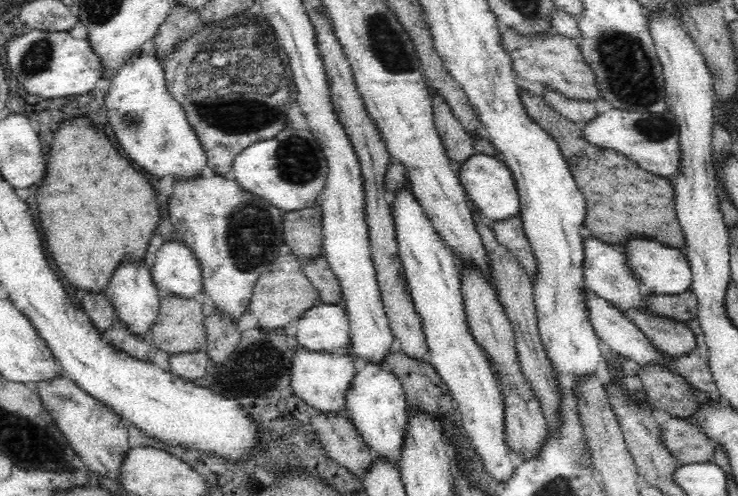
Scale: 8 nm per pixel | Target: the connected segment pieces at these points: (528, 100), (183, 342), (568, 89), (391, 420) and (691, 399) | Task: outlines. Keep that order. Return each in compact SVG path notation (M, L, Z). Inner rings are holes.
M522 87L519 93L530 118L558 142L577 188L586 199L587 234L620 249L630 240L654 240L676 250L686 247L686 237L675 209L675 180L650 173L619 152L595 147L583 136L584 123L564 118L540 96L531 96Z
M174 294L161 297L158 318L154 320L154 326L150 328L149 333L150 341L156 348L170 354L202 350L205 348L206 336L205 319L202 304L199 301L194 297L186 298Z
M508 27L501 34L502 46L510 53L515 74L531 83L542 83L543 86L563 92L572 100L580 100L594 104L602 99L598 88L597 76L593 68L583 59L581 48L577 41L560 34L540 36L520 36L514 29Z
M364 361L364 366L357 369L352 376L350 389L344 394L343 410L371 448L373 458L379 456L398 465L400 446L406 434L406 412L409 408L401 381L384 364Z
M662 365L638 366L638 378L651 408L665 410L679 419L694 416L708 397L684 377Z

